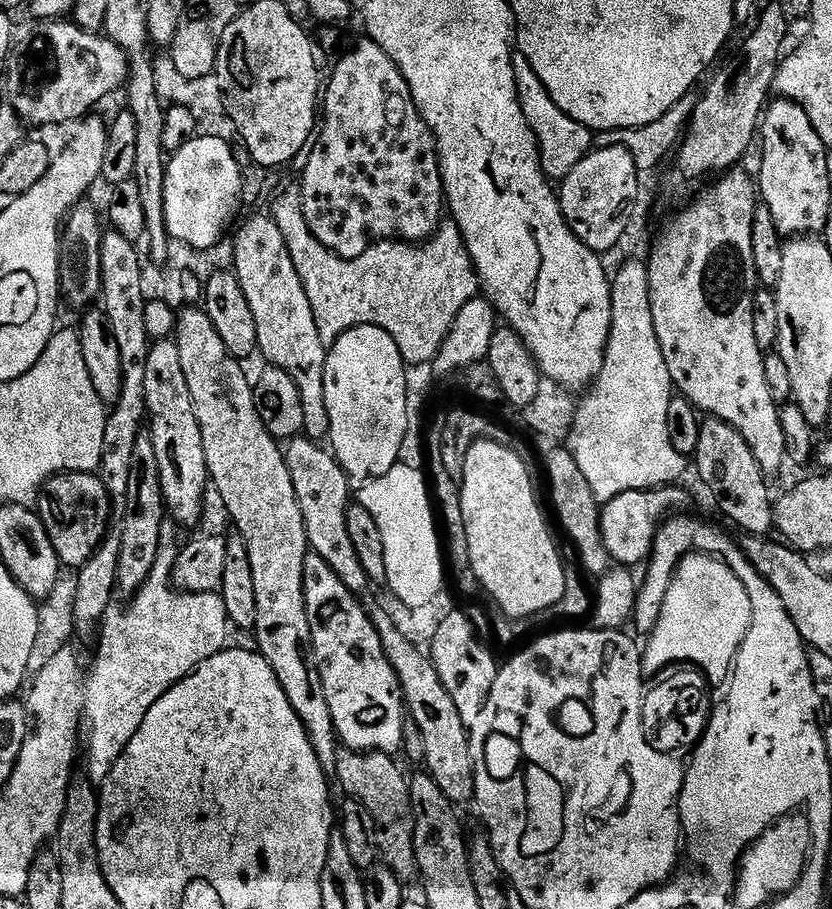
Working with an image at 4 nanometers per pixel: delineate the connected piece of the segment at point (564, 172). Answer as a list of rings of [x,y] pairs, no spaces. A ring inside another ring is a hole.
[[[515,53],[512,58],[512,65],[515,70],[515,82],[517,100],[522,106],[523,116],[527,118],[532,133],[536,138],[536,144],[540,150],[540,164],[543,172],[550,180],[563,180],[568,176],[570,170],[591,151],[593,147],[593,131],[585,127],[584,124],[570,119],[565,112],[558,107],[550,98],[549,92],[542,86],[541,79],[534,74],[533,67],[524,55]]]

